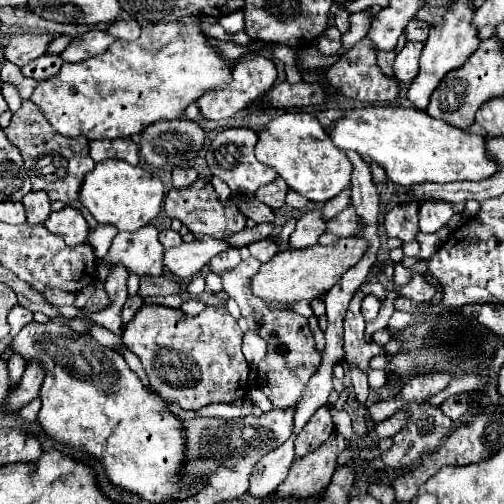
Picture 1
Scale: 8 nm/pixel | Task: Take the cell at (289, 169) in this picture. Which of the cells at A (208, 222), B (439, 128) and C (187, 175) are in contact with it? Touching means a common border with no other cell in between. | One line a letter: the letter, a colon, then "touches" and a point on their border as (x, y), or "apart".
A: apart
B: touches (333, 143)
C: apart

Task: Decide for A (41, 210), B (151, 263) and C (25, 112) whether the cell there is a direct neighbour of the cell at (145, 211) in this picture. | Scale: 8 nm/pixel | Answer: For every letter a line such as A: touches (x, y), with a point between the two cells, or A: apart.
A: apart
B: touches (136, 229)
C: touches (82, 180)

